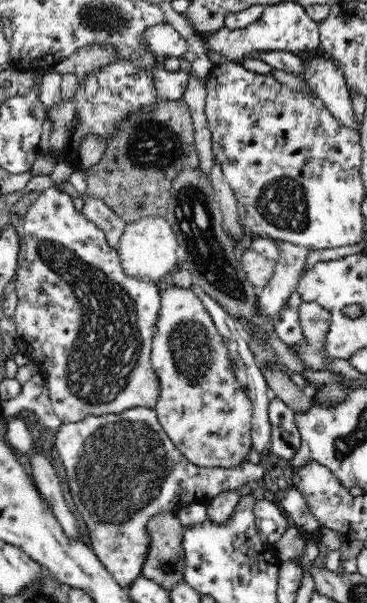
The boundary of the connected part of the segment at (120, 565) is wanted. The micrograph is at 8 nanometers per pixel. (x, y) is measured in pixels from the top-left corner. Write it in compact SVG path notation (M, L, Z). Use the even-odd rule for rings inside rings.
M132 407L120 413L88 415L78 423L62 424L56 435L56 451L64 464L70 495L76 509L84 519L90 535L90 545L100 563L110 572L118 585L130 587L142 576L143 563L151 544L147 521L158 514L177 513L190 504L206 505L219 493L238 490L244 484L262 487L266 481L260 464L244 460L231 468L200 467L189 461L173 445L160 425L155 408Z

